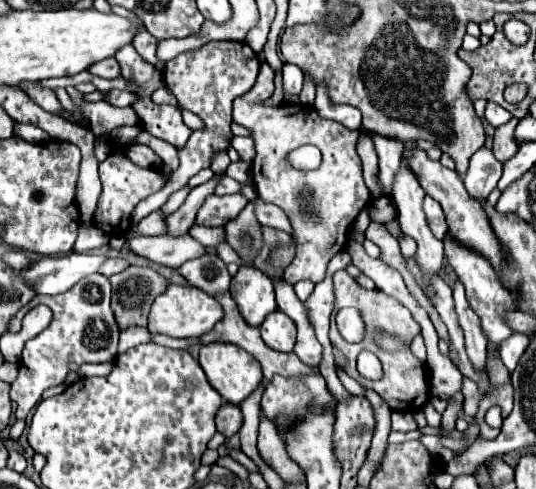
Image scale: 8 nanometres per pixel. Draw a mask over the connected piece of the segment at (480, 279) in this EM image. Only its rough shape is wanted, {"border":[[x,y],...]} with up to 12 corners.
{"border":[[445,235],[445,259],[467,291],[489,341],[513,331],[513,311],[493,265]]}

